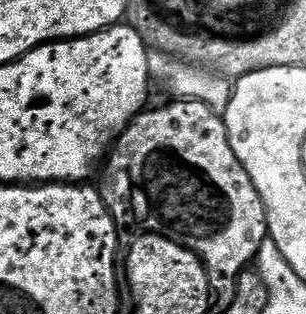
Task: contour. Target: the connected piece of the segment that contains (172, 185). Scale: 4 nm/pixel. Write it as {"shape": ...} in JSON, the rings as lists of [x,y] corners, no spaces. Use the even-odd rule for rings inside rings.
{"shape":[[[172,100],[169,106],[151,110],[140,113],[120,133],[103,163],[104,179],[98,182],[98,189],[106,208],[120,228],[144,226],[155,214],[164,214],[165,220],[172,225],[171,237],[183,244],[196,242],[195,254],[204,263],[213,283],[222,281],[224,274],[243,274],[255,263],[262,244],[269,241],[268,221],[254,180],[250,180],[238,156],[234,156],[234,148],[230,148],[223,117],[206,104],[191,100]]]}

